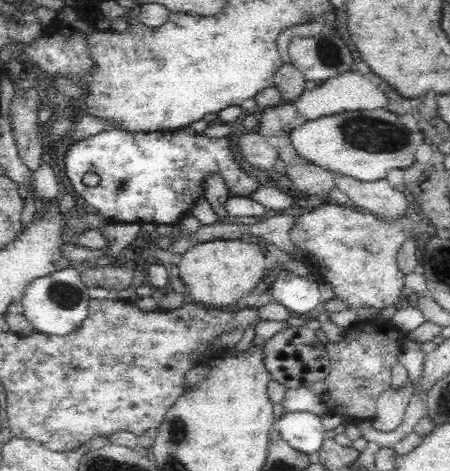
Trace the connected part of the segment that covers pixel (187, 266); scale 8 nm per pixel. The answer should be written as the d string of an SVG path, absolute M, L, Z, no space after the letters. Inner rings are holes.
M214 239L190 247L177 264L179 277L188 286L191 300L212 308L228 308L251 294L265 277L269 266L262 244L241 239Z

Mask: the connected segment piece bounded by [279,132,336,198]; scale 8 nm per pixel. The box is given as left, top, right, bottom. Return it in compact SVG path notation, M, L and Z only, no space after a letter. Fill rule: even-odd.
M287 132L279 137L279 158L284 161L284 173L292 181L293 187L304 195L328 198L335 186L336 174L298 157L296 149L290 145L291 138Z

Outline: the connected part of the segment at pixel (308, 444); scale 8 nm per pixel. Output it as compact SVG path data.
M292 411L284 413L274 425L294 450L308 455L317 453L322 448L325 426L319 415L308 411Z

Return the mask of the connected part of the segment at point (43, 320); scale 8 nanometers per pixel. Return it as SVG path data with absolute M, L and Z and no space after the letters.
M72 265L30 282L22 294L22 314L36 333L66 337L66 334L70 335L72 330L81 326L82 320L88 316L90 300L89 288L82 283L76 266Z

